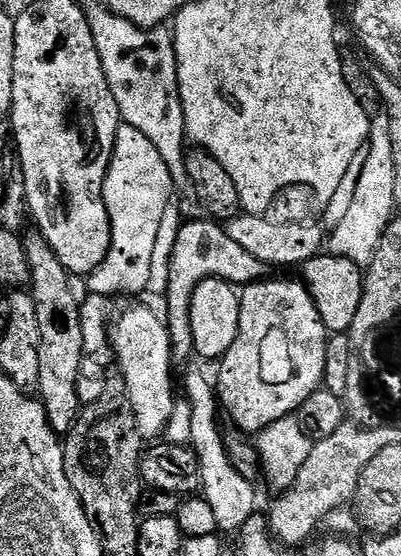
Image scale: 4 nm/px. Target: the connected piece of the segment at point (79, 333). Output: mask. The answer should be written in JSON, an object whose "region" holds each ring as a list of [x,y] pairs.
{"region":[[[42,235],[24,237],[26,253],[32,264],[30,292],[36,302],[36,314],[40,324],[40,384],[42,398],[48,418],[57,430],[64,431],[82,413],[78,395],[80,368],[84,366],[86,354],[83,345],[82,309],[86,300],[86,281],[83,276],[73,275],[56,258],[50,243]]]}

